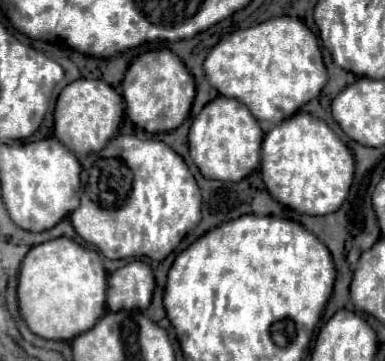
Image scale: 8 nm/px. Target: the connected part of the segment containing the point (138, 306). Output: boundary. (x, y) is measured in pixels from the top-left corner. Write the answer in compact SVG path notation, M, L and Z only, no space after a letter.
M129 262L109 274L107 308L119 310L145 310L151 304L155 278L145 262Z

